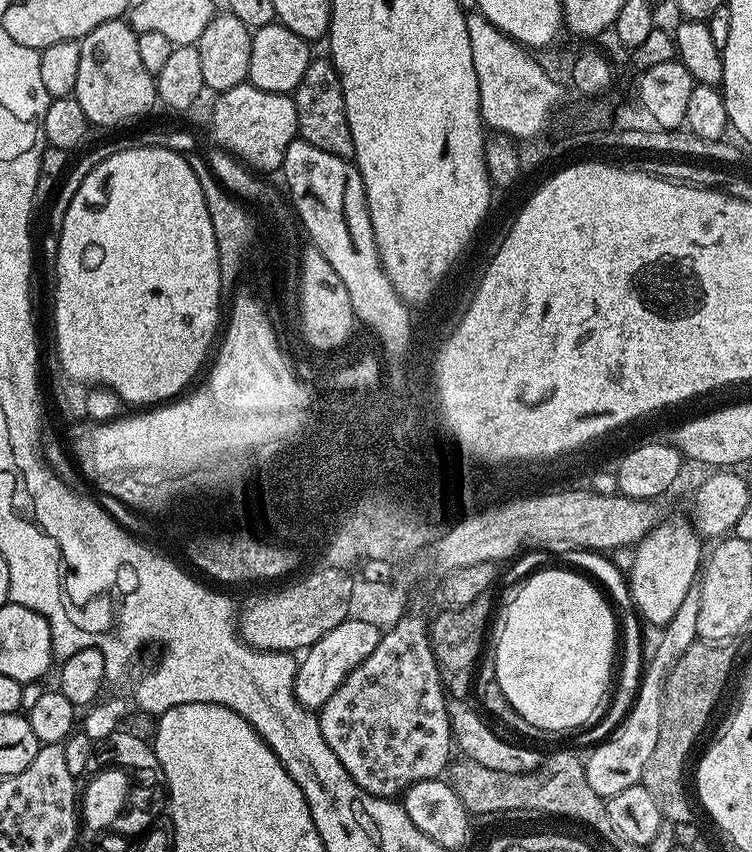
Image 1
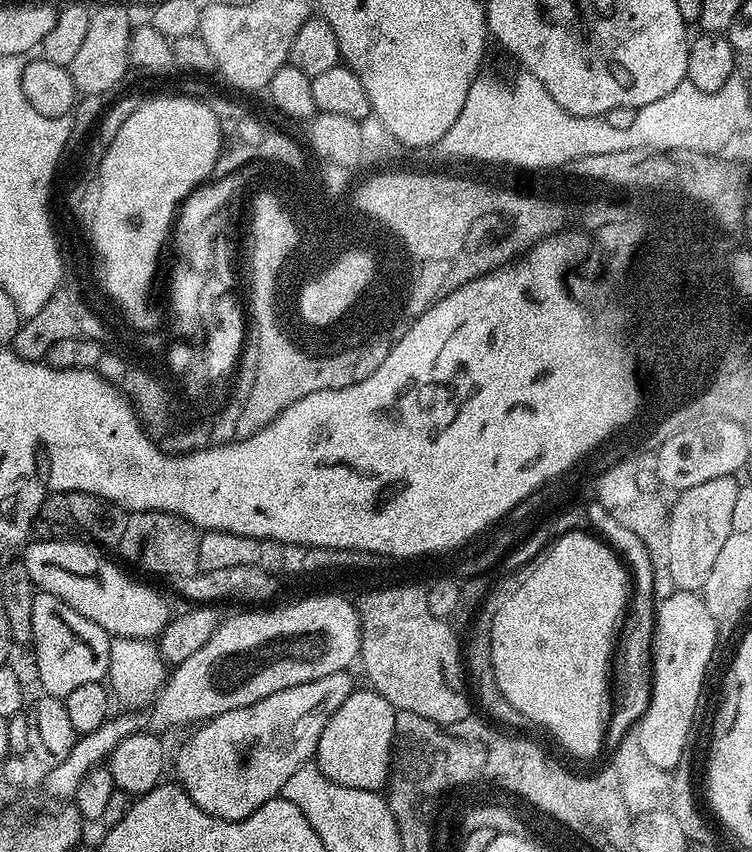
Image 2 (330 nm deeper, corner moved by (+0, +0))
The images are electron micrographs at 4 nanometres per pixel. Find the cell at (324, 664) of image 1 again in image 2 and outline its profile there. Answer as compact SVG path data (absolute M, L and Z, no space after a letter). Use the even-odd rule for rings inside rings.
M345 670L335 672L334 674L326 674L326 678L318 678L314 682L302 682L302 686L290 686L290 690L278 690L278 694L270 694L270 698L266 698L262 702L254 702L245 708L238 710L226 710L226 714L218 714L201 723L195 729L196 732L180 749L176 752L176 776L181 788L184 789L189 798L196 803L201 810L208 816L213 816L215 820L245 820L250 814L254 814L254 810L258 810L266 802L277 799L283 793L286 786L286 778L290 778L300 768L305 767L315 757L316 747L318 746L318 738L322 734L322 730L326 726L326 722L330 722L330 718L334 714L334 710L338 710L338 706L342 706L342 702L346 702L346 698L354 690L352 684L351 671Z

